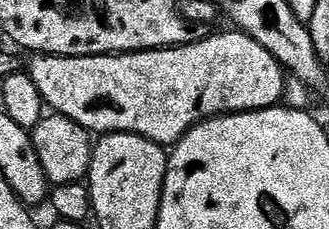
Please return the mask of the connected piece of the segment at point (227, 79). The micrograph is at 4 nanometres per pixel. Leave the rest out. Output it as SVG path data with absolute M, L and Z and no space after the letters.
M239 30L232 32L220 32L217 36L208 36L205 40L193 39L191 44L180 44L177 48L155 48L149 52L118 52L111 56L50 56L47 54L36 54L29 59L26 64L28 76L38 86L38 94L42 94L45 105L55 115L65 116L78 126L82 126L89 134L107 134L109 132L129 132L138 134L147 140L153 140L155 144L161 146L176 145L189 130L196 124L201 124L203 120L211 120L214 116L231 116L233 112L257 112L263 108L274 108L281 103L284 96L284 80L286 73L284 67L276 61L274 54L266 50L266 46L258 46L254 38Z

